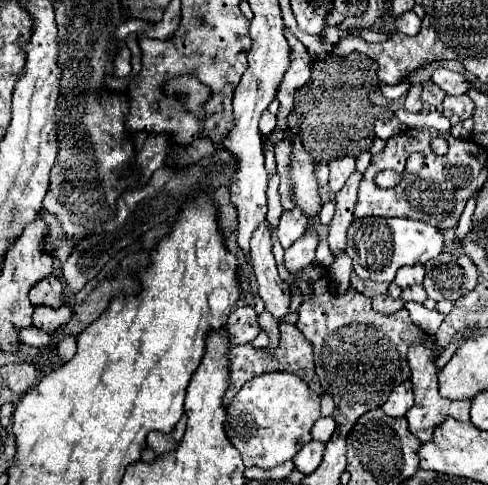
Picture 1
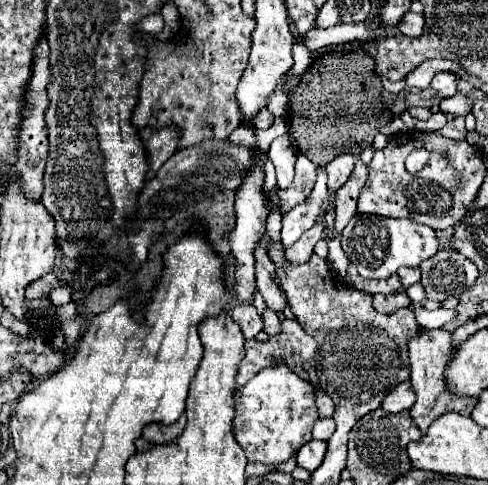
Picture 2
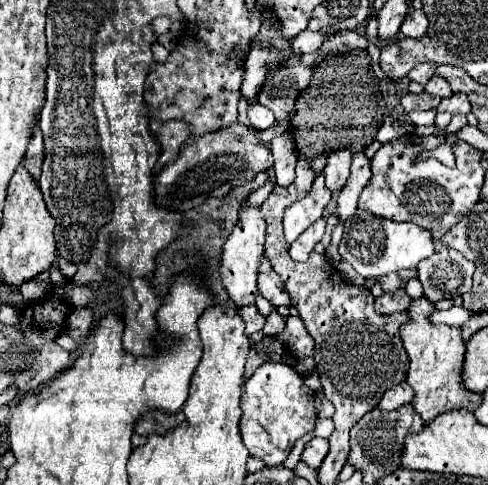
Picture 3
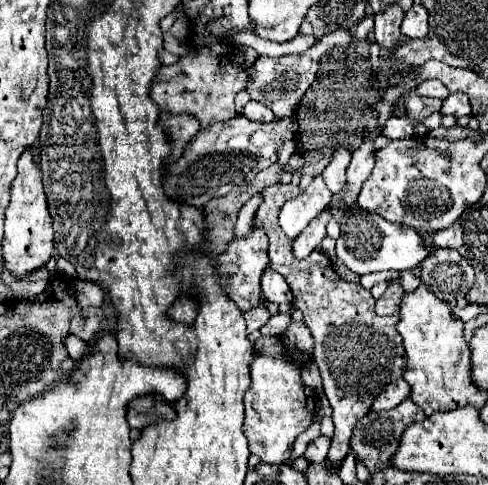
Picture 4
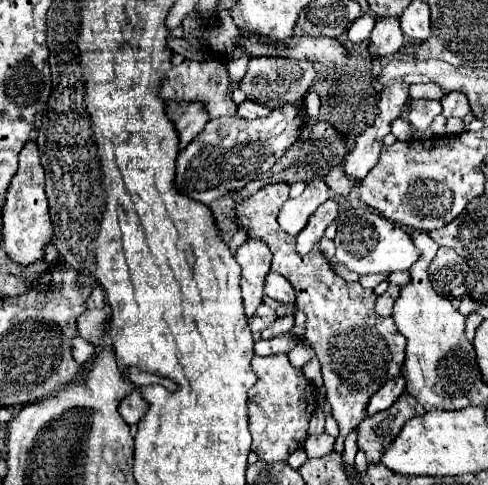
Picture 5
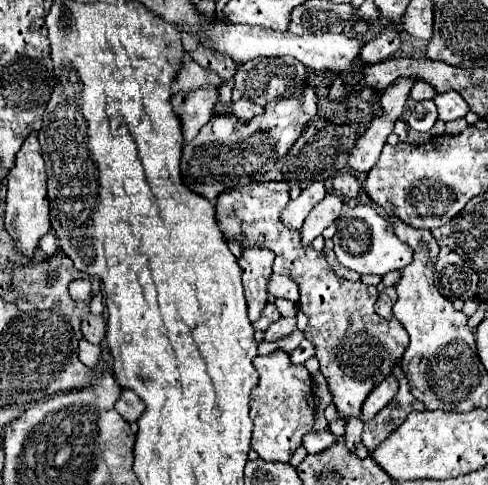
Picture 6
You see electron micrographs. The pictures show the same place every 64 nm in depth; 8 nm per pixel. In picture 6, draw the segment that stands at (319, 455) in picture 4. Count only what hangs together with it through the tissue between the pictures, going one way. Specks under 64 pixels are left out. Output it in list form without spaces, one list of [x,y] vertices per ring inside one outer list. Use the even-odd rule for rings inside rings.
[[[322,430],[322,432],[308,432],[302,440],[302,446],[308,450],[308,454],[316,454],[316,452],[322,452],[324,448],[332,446],[336,442],[336,436],[330,432],[330,430]]]

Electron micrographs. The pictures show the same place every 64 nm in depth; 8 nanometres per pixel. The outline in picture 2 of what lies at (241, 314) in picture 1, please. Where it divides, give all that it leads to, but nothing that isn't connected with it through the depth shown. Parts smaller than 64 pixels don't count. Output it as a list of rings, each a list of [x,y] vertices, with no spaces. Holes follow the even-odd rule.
[[[238,304],[238,306],[234,306],[234,310],[230,310],[230,314],[240,324],[246,340],[254,338],[262,330],[262,318],[256,312],[254,304]]]

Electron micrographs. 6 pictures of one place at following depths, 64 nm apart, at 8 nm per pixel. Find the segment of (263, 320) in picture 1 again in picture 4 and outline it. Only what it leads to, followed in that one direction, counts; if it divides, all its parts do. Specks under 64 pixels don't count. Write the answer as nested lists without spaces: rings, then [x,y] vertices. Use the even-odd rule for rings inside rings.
[[[274,314],[268,324],[262,326],[262,336],[280,336],[280,332],[284,332],[284,328],[288,328],[288,324],[292,322],[290,314]]]

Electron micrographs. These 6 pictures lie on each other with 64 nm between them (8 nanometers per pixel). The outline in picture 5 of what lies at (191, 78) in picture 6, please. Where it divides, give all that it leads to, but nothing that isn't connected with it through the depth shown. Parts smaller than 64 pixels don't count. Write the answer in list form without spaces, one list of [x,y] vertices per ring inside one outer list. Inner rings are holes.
[[[186,60],[184,64],[168,70],[160,88],[160,96],[164,100],[186,100],[186,102],[200,100],[206,104],[210,118],[220,118],[236,114],[236,104],[232,102],[232,90],[234,86],[230,86],[230,76],[222,60],[208,60],[208,62]]]

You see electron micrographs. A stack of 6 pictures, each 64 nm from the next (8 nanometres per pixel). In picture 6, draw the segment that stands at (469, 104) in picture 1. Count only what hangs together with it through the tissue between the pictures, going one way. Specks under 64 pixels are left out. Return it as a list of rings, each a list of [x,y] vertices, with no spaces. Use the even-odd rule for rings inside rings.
[[[456,92],[438,94],[434,98],[434,102],[436,102],[436,108],[438,108],[438,120],[442,120],[442,122],[458,120],[458,118],[464,118],[468,114],[466,100]]]

